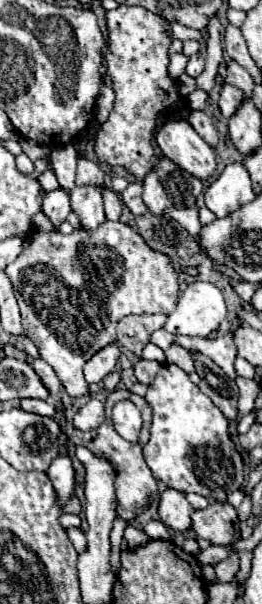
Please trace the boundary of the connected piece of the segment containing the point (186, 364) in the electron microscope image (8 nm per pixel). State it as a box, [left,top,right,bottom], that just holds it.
[165,344,195,374]

